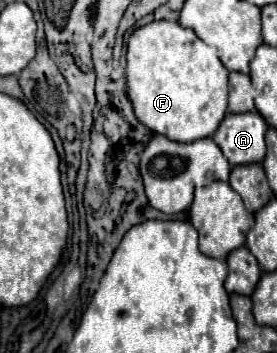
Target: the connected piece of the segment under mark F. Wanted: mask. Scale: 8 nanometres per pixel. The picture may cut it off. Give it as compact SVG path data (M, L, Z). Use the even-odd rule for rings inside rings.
M154 20L132 32L128 38L126 58L128 98L132 100L136 118L146 128L176 142L192 142L216 132L216 124L220 124L228 112L228 70L220 62L216 48L204 44L192 28L184 28L170 20Z

